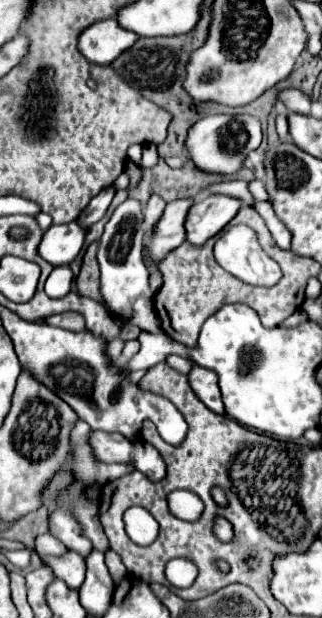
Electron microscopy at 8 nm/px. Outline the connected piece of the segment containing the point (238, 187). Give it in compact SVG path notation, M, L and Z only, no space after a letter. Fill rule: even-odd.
M227 180L227 182L221 182L221 184L213 184L209 186L209 192L211 194L225 194L225 196L237 196L243 204L253 204L253 196L247 188L247 182L243 180Z

